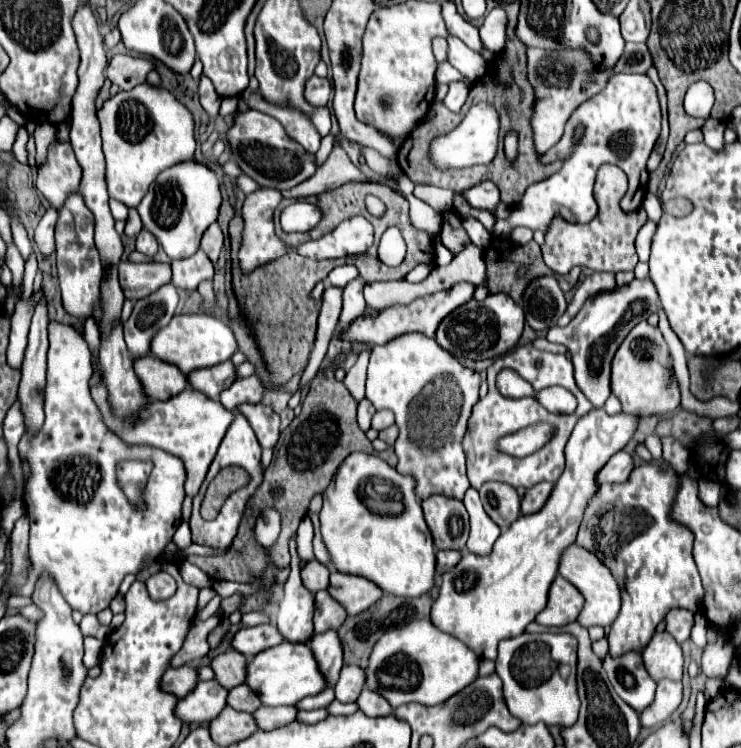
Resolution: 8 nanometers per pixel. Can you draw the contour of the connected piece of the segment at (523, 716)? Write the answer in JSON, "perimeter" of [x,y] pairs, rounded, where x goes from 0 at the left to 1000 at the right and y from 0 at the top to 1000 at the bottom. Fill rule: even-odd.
{"perimeter":[[[700,848],[695,853],[673,858],[671,896],[679,909],[679,928],[687,952],[706,968],[735,965],[738,971],[771,971],[779,963],[781,933],[776,925],[776,853],[765,848]]]}

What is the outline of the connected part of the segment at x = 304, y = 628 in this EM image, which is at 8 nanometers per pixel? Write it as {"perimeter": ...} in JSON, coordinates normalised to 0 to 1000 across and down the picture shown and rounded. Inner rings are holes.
{"perimeter":[[[393,738],[393,765],[385,778],[385,797],[379,802],[379,816],[374,824],[374,840],[387,858],[420,856],[422,845],[422,794],[409,786],[404,775],[406,746],[401,738]]]}

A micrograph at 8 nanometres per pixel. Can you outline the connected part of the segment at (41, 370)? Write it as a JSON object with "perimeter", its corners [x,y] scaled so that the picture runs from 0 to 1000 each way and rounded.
{"perimeter":[[[61,396],[53,401],[45,417],[39,460],[28,492],[28,513],[26,513],[26,535],[34,553],[34,570],[39,578],[50,578],[53,567],[58,567],[58,537],[55,519],[61,513],[61,481],[63,481],[63,401]]]}

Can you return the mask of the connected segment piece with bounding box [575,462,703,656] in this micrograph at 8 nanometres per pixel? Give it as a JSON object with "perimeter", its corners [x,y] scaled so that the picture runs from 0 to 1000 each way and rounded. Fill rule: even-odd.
{"perimeter":[[[873,618],[860,623],[852,636],[838,647],[814,647],[806,660],[795,668],[776,727],[800,738],[827,767],[838,786],[838,816],[822,842],[822,869],[827,877],[838,877],[846,869],[865,869],[879,856],[887,834],[895,829],[897,818],[906,813],[927,813],[933,818],[943,816],[943,802],[949,802],[949,783],[941,767],[941,757],[933,743],[935,711],[906,695],[906,679],[916,655],[916,634],[908,626],[895,626],[887,618]]]}

